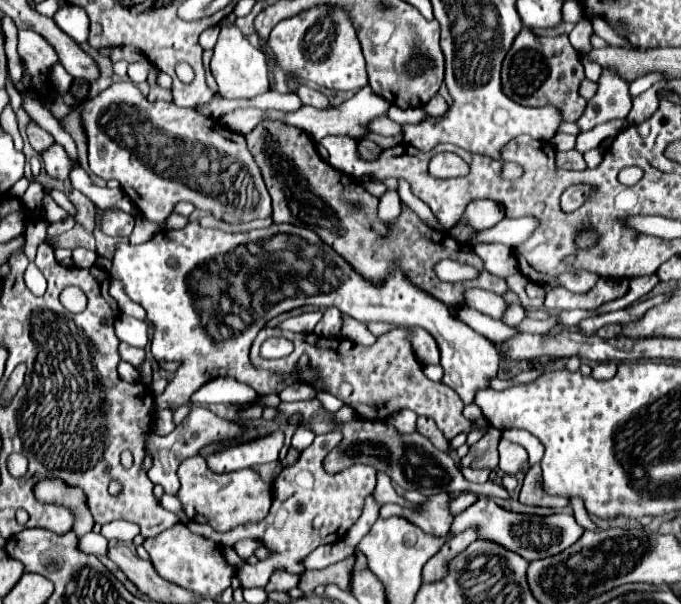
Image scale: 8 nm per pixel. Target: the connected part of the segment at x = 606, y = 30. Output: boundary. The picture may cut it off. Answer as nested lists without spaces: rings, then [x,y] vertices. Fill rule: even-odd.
[[[585,17],[586,19],[589,19],[593,26],[594,33],[603,38],[606,42],[608,42],[611,46],[614,47],[620,47],[624,48],[629,45],[629,41],[624,40],[617,36],[614,31],[607,25],[603,19],[599,17],[589,18]]]

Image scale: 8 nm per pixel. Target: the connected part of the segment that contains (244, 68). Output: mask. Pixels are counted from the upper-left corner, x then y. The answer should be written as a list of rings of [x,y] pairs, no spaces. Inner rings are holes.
[[[223,25],[221,27],[221,35],[215,45],[213,59],[211,59],[211,71],[219,83],[219,95],[225,99],[255,97],[255,95],[269,91],[265,53],[261,53],[257,47],[253,47],[237,25]]]

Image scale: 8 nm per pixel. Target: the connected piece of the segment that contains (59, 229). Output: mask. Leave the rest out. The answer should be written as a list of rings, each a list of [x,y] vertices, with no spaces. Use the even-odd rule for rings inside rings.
[[[69,217],[69,219],[65,219],[65,221],[50,223],[47,228],[47,236],[48,237],[58,237],[64,232],[70,230],[75,225],[75,221],[73,221],[73,217]]]

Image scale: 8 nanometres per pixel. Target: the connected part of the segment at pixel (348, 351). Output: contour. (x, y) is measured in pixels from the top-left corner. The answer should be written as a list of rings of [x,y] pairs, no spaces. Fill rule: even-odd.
[[[263,327],[253,341],[253,347],[251,347],[251,363],[255,367],[281,371],[281,373],[291,371],[295,367],[299,355],[309,355],[311,365],[317,369],[327,391],[341,397],[349,407],[353,407],[353,411],[361,419],[383,421],[389,415],[393,415],[395,411],[411,409],[417,415],[425,415],[425,417],[417,419],[417,433],[425,435],[437,449],[441,449],[445,453],[449,453],[449,441],[455,435],[459,435],[463,431],[471,431],[473,423],[463,417],[465,403],[461,401],[461,397],[453,389],[445,387],[441,383],[433,383],[423,375],[421,363],[417,361],[413,349],[409,347],[409,341],[405,339],[405,329],[395,329],[389,335],[381,335],[375,345],[363,347],[363,345],[353,345],[347,339],[325,339],[325,337],[319,337],[315,333],[307,335],[307,333],[281,331],[277,327]],[[273,335],[281,335],[281,337],[291,339],[295,343],[295,351],[283,359],[263,359],[259,355],[259,347],[267,337],[273,337]],[[343,385],[351,387],[351,391],[345,395],[341,393]],[[437,427],[445,433],[445,437]]]

